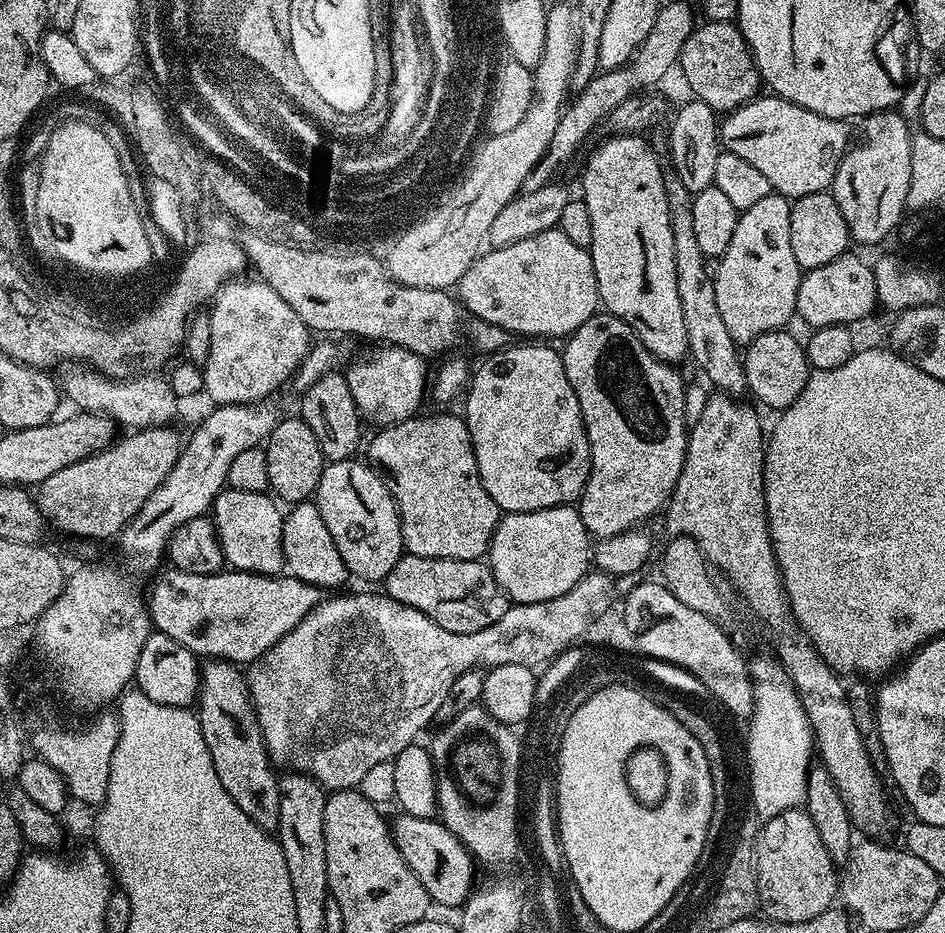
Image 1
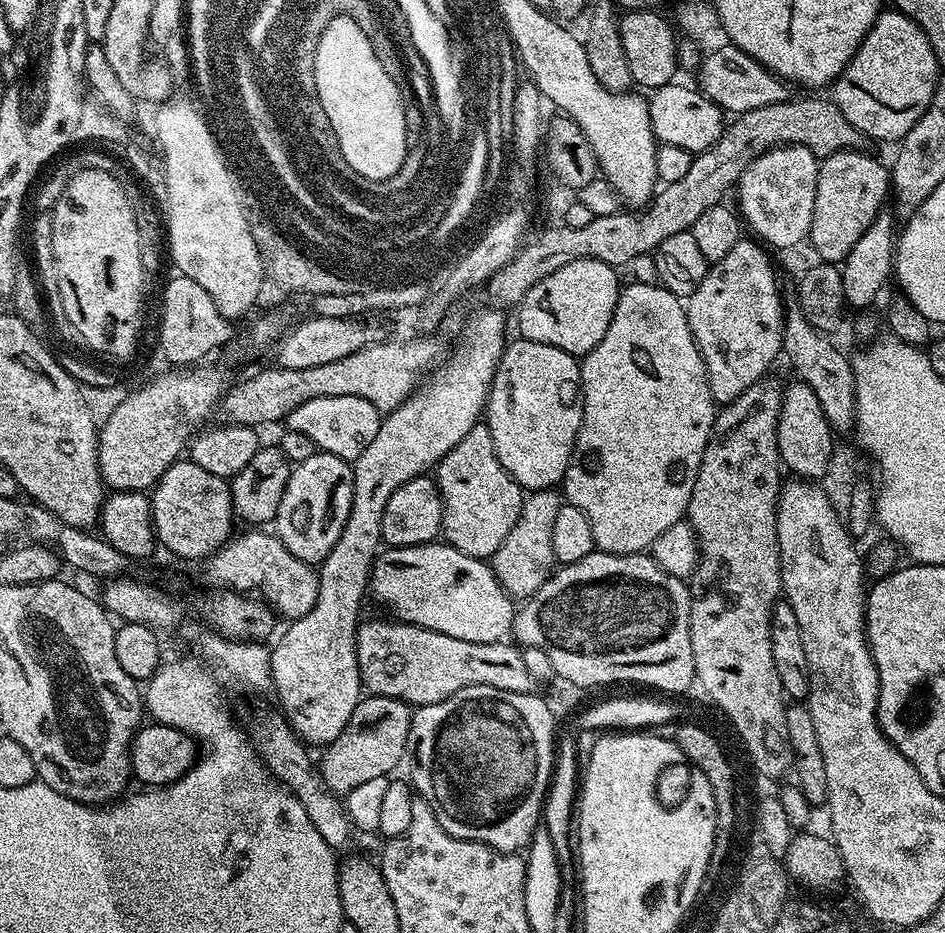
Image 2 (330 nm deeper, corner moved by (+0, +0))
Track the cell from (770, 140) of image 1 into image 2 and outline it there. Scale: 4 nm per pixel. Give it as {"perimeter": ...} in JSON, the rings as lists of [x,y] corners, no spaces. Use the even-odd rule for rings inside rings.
{"perimeter":[[[673,82],[655,89],[648,100],[650,126],[660,144],[682,146],[682,150],[693,154],[706,150],[724,133],[726,113],[713,100],[709,100],[699,87],[687,88]]]}

